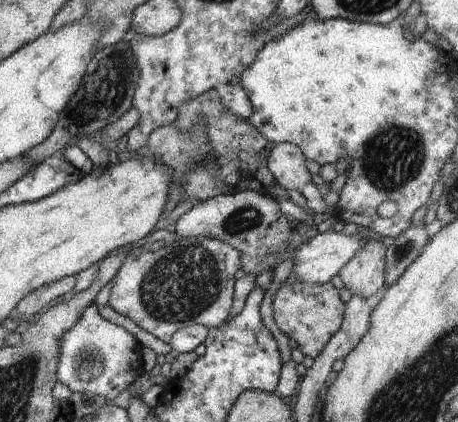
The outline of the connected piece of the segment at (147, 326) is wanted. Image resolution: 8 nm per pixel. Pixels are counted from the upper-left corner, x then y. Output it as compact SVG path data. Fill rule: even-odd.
M211 237L180 238L151 252L141 248L132 249L115 275L114 287L107 305L136 323L142 331L169 344L172 336L182 327L200 323L208 328L222 326L232 317L234 301L234 275L243 267L240 251Z

